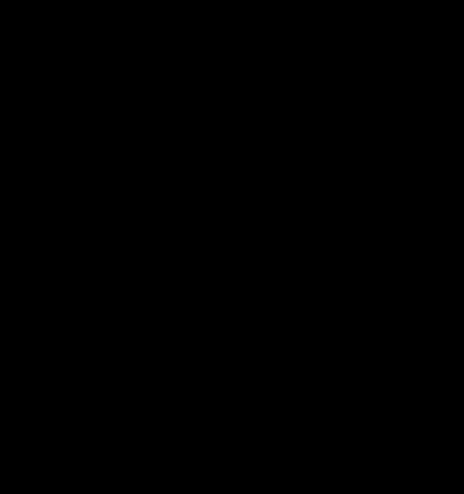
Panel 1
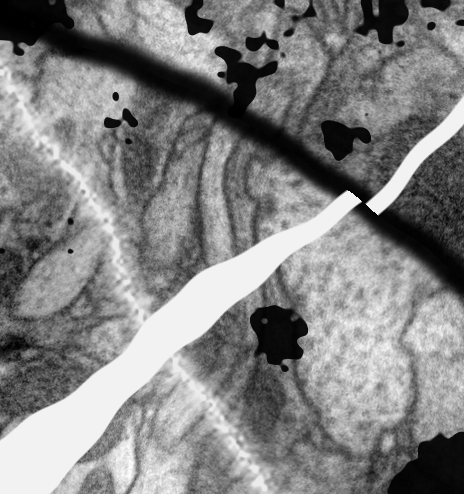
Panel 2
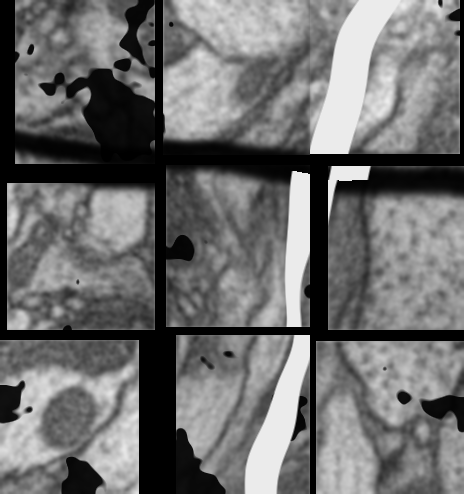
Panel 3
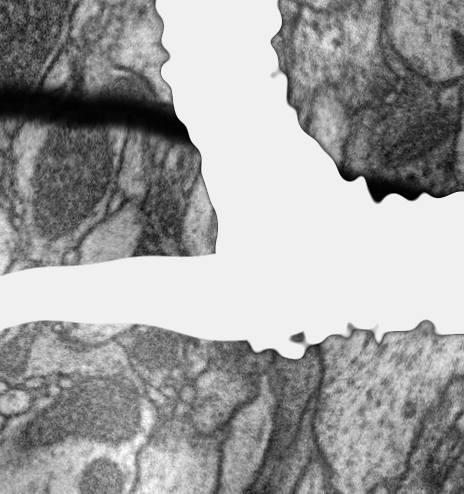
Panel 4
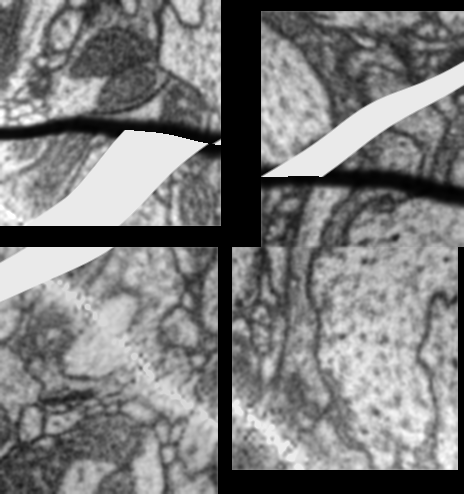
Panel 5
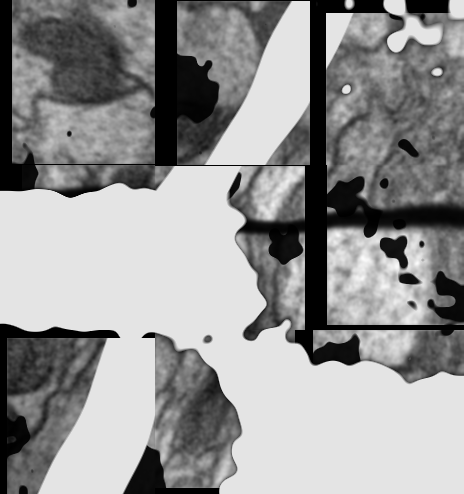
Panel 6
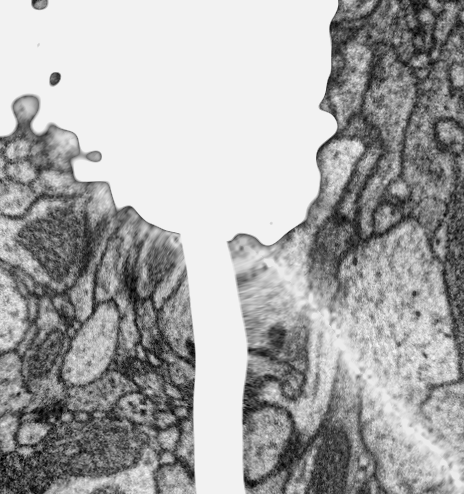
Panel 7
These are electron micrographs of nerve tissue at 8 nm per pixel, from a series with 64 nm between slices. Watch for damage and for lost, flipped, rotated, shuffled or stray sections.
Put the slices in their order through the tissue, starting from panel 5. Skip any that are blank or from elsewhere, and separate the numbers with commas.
5, 2, 7, 6, 3, 4

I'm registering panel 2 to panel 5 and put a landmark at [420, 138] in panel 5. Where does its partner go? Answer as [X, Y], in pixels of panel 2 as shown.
[297, 76]

